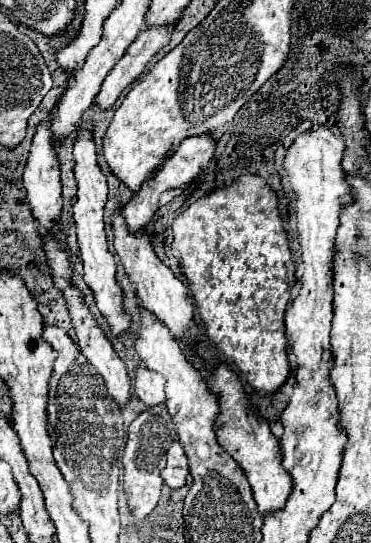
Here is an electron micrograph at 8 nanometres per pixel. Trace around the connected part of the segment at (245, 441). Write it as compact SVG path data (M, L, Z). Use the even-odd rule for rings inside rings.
M219 363L215 365L213 373L209 379L205 379L207 389L217 395L217 399L223 397L221 405L219 405L219 413L215 419L215 435L217 435L217 443L239 463L239 467L243 469L251 489L253 489L253 497L257 503L257 509L261 515L273 513L283 509L283 505L287 503L291 491L293 491L293 479L291 475L281 467L281 447L279 447L279 439L269 431L269 423L259 417L251 405L247 397L247 393L243 391L243 385L239 381L239 377L225 365Z

